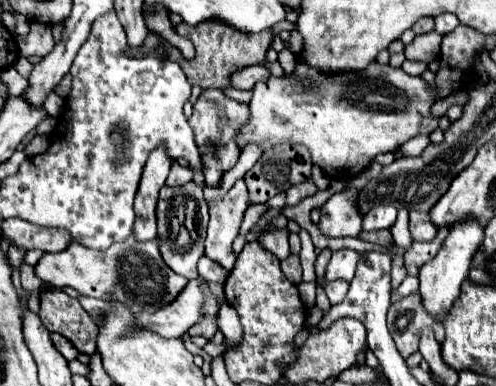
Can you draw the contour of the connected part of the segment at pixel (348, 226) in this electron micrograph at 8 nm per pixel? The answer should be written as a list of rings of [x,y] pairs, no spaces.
[[[345,186],[343,192],[331,196],[325,202],[325,212],[321,216],[319,230],[329,238],[359,236],[361,214],[357,210],[357,190]]]

